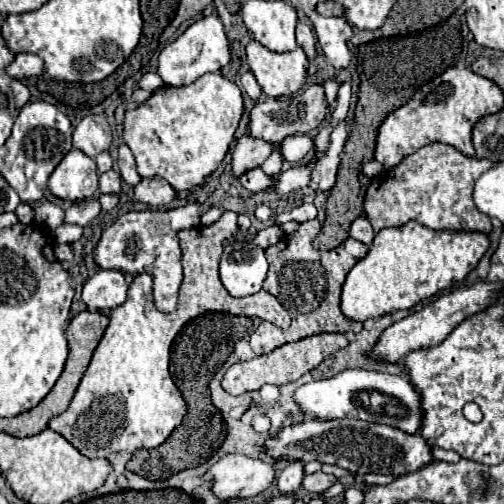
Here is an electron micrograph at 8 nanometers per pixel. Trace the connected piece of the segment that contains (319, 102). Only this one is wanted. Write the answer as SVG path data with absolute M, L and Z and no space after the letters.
M319 83L311 85L309 89L305 89L303 93L287 99L287 97L269 97L265 101L257 101L255 107L251 109L251 121L249 121L249 135L251 137L261 137L267 143L279 145L285 137L291 137L295 133L307 133L317 129L323 119L329 113L329 105L325 101L323 95L323 87Z

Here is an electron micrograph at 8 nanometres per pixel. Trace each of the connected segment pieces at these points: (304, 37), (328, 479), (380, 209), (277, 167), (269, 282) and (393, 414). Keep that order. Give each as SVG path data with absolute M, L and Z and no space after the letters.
M299 23L297 25L297 45L305 51L305 55L307 55L309 61L317 57L317 45L315 43L317 43L317 39L313 35L313 29L307 27L305 23Z
M317 471L317 473L313 473L313 475L307 475L307 477L303 479L303 487L305 487L309 493L313 493L313 495L323 493L323 491L329 489L333 483L337 483L337 477L335 477L335 475L325 475L325 473L321 473L321 471Z
M429 143L421 147L419 151L403 157L403 161L389 169L379 173L377 177L371 179L365 195L365 215L373 227L375 233L379 233L385 227L401 227L407 221L417 221L429 229L445 229L445 231L481 231L489 233L491 231L491 219L483 215L475 203L473 203L473 183L481 173L491 169L493 163L489 159L475 159L467 157L461 151L457 151L451 145L445 143Z
M273 151L267 161L265 161L265 173L267 175L277 175L281 171L281 165L283 165L283 157L281 157L281 151Z
M317 219L305 221L299 225L299 229L291 235L285 235L279 239L279 243L271 245L265 249L265 257L269 261L269 273L263 283L263 289L277 297L281 305L287 309L291 315L291 327L279 329L273 323L261 323L249 339L249 345L255 355L271 353L273 349L299 341L317 333L347 333L351 329L351 319L347 319L341 313L339 307L339 297L341 297L341 287L351 271L351 267L367 255L367 247L359 243L357 239L347 239L339 247L331 251L319 251L311 245L313 237L321 231L321 223Z
M347 369L331 379L311 381L295 391L295 401L303 413L313 413L317 419L353 417L369 423L381 423L403 433L419 433L421 429L421 393L401 375L389 375L365 369Z

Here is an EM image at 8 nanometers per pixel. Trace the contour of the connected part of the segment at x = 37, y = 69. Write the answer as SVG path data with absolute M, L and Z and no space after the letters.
M19 53L13 57L13 61L5 69L9 77L13 79L25 79L25 77L37 77L43 73L43 61L33 53Z

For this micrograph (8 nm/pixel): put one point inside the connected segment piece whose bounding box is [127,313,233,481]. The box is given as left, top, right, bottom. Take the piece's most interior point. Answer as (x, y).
(204, 344)

